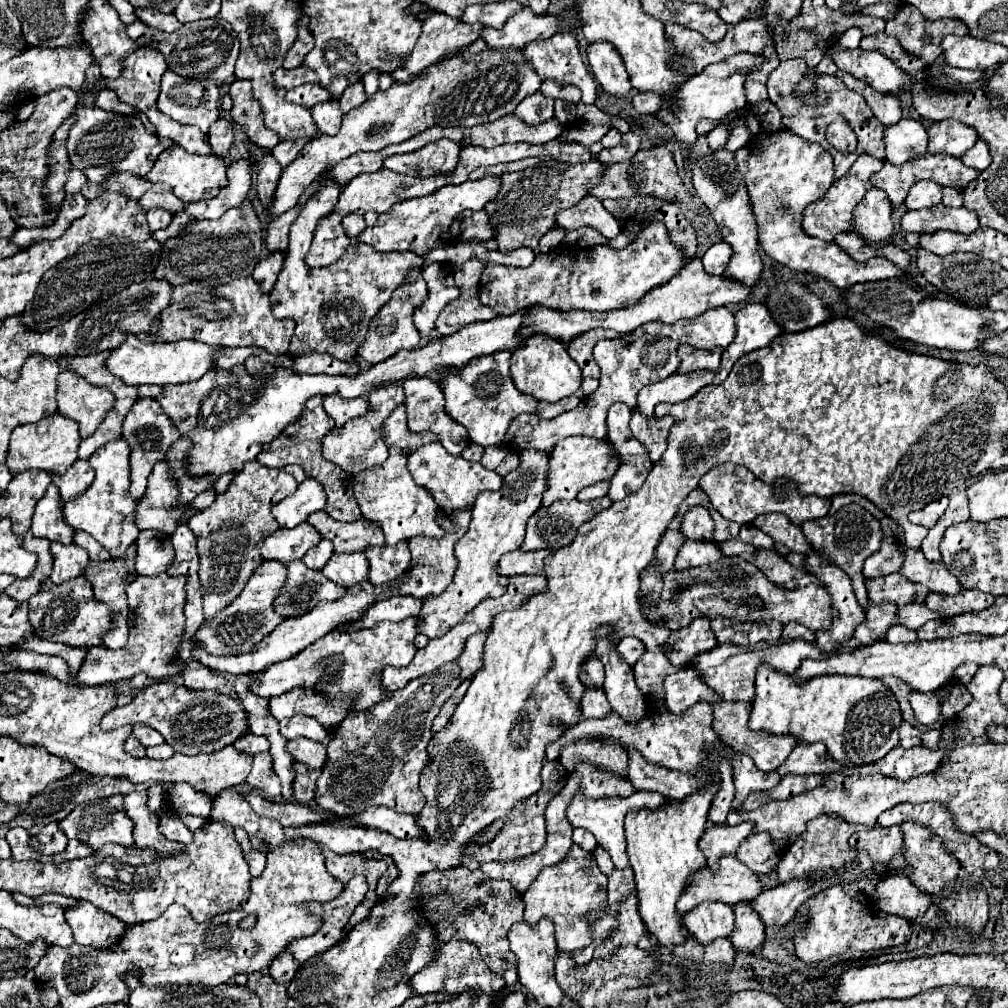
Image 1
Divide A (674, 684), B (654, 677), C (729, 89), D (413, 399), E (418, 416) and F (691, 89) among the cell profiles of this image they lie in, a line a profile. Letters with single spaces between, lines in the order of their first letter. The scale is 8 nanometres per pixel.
A
B
C F
D E

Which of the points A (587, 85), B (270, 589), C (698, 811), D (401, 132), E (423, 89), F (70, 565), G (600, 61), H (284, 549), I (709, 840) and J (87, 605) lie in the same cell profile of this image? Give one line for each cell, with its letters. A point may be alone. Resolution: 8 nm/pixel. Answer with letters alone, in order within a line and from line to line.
A
B
C
D E
F
G
H
I
J

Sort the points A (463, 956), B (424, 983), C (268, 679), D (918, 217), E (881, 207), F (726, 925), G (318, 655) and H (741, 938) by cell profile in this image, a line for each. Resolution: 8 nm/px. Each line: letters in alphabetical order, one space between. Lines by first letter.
A B
C G
D
E
F
H

